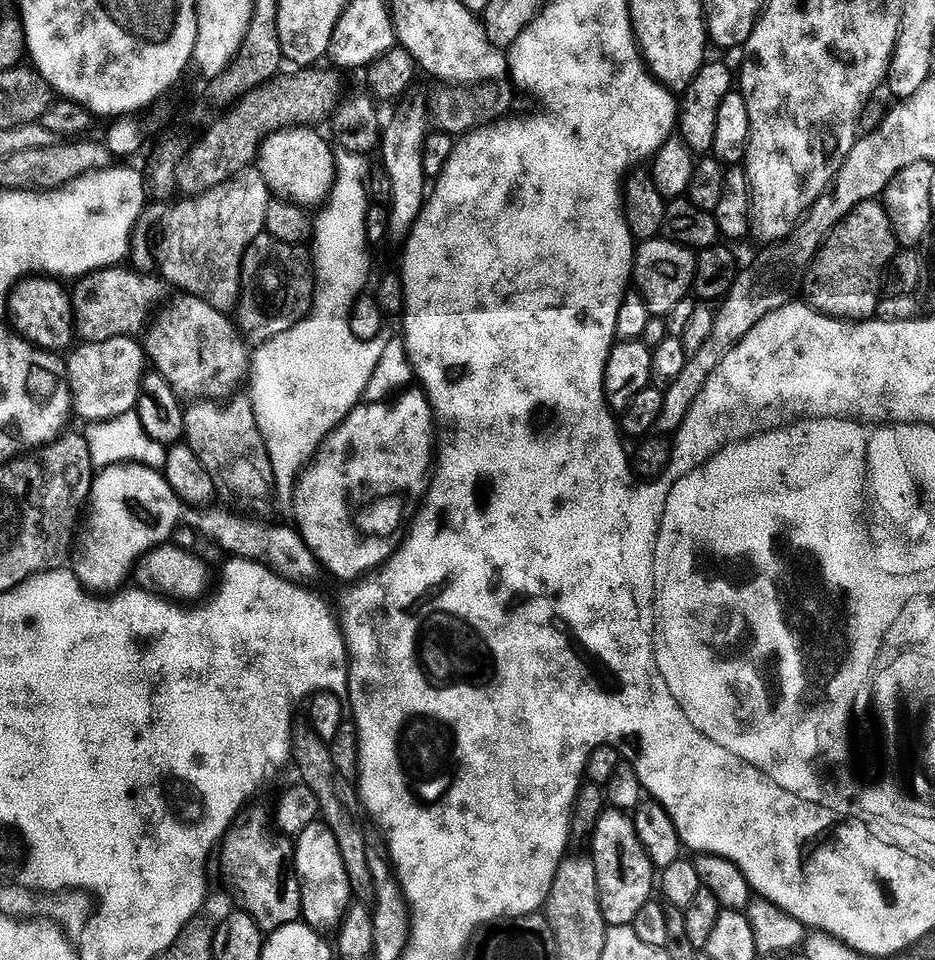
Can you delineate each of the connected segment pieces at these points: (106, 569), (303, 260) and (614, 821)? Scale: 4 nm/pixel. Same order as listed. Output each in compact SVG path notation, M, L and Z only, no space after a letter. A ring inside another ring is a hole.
M133 463L101 471L92 486L90 511L86 516L88 533L85 536L83 533L74 560L77 578L98 594L123 589L124 579L133 575L136 561L146 555L149 547L173 539L172 531L179 526L184 510L185 505L168 485L163 471Z
M267 234L254 238L240 267L240 300L234 309L234 323L245 341L249 345L259 346L286 334L308 317L314 301L316 301L316 266L311 251L299 244L278 242Z
M609 807L600 816L598 826L592 831L590 837L590 855L596 873L598 874L598 886L600 887L600 905L604 911L604 922L609 929L616 930L616 928L627 929L634 922L638 916L638 912L653 899L652 894L658 884L658 872L653 868L652 860L646 854L646 850L642 846L642 842L638 838L638 830L636 829L636 821L631 815L621 812L615 807Z

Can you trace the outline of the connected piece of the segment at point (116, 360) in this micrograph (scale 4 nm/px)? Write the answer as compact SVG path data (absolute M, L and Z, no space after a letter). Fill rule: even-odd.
M129 335L88 342L83 345L85 348L77 347L71 353L73 356L67 357L72 407L75 415L80 415L84 422L114 420L135 409L140 397L140 383L146 371L146 356L144 360L144 352L136 340Z

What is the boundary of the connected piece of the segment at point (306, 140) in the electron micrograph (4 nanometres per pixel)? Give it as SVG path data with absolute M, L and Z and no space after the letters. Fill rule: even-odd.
M312 126L282 127L266 136L258 167L273 197L305 206L323 205L336 186L336 152Z

